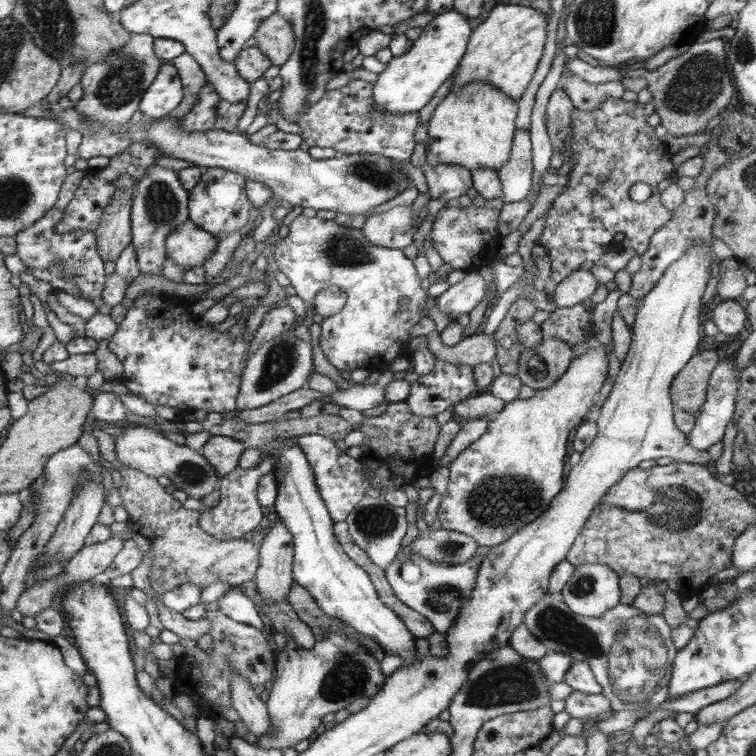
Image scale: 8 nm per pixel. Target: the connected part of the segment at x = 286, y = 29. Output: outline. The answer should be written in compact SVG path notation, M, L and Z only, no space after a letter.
M275 12L258 27L256 47L272 62L282 67L294 51L295 35L289 20Z

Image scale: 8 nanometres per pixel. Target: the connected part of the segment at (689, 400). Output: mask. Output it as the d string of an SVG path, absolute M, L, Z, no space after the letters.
M716 350L699 351L685 364L684 370L673 380L672 399L676 407L693 415L701 410L707 399L706 388L709 388L709 380L717 364Z

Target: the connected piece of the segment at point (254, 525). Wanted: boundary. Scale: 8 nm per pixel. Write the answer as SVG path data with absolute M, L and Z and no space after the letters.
M264 452L264 457L251 469L236 467L230 474L222 478L220 485L221 501L218 505L202 513L201 528L218 540L238 540L251 531L256 531L264 518L262 505L257 499L259 478L266 473L274 471L275 460L273 454Z

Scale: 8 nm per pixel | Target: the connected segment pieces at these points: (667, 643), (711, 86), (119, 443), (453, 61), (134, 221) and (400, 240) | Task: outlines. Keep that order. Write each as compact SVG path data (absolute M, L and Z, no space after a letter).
M546 592L541 601L527 612L523 625L549 652L562 653L572 661L588 662L595 679L602 685L601 693L610 701L614 712L643 708L655 692L669 685L674 656L679 647L673 644L671 628L662 613L646 614L633 605L618 604L618 607L606 611L600 618L592 618L572 612L564 603L561 593Z
M722 38L708 42L692 43L692 48L684 54L672 58L657 70L646 70L637 64L625 74L628 78L642 78L648 82L647 89L652 93L651 104L661 124L670 134L677 137L696 134L714 116L718 116L734 96L734 86L726 66L726 46Z
M142 425L125 427L124 432L113 436L113 443L118 462L145 472L155 479L166 476L177 488L184 490L192 498L202 500L216 488L216 480L220 478L216 468L201 455L200 451L194 452L187 445L178 446L164 438L163 434Z
M454 9L437 15L422 29L420 37L412 42L412 47L406 54L394 57L386 65L386 70L373 83L378 113L418 113L418 110L422 110L432 100L436 90L454 74L458 62L466 55L466 42L473 35L468 21L468 17Z
M159 165L149 166L142 181L137 182L131 204L131 244L142 274L163 274L161 266L168 257L165 242L175 228L189 221L189 190L177 173Z
M411 204L408 206L389 206L388 208L371 212L363 225L362 232L365 237L372 243L382 248L406 248L416 244L412 239L414 236L413 220L411 217Z

